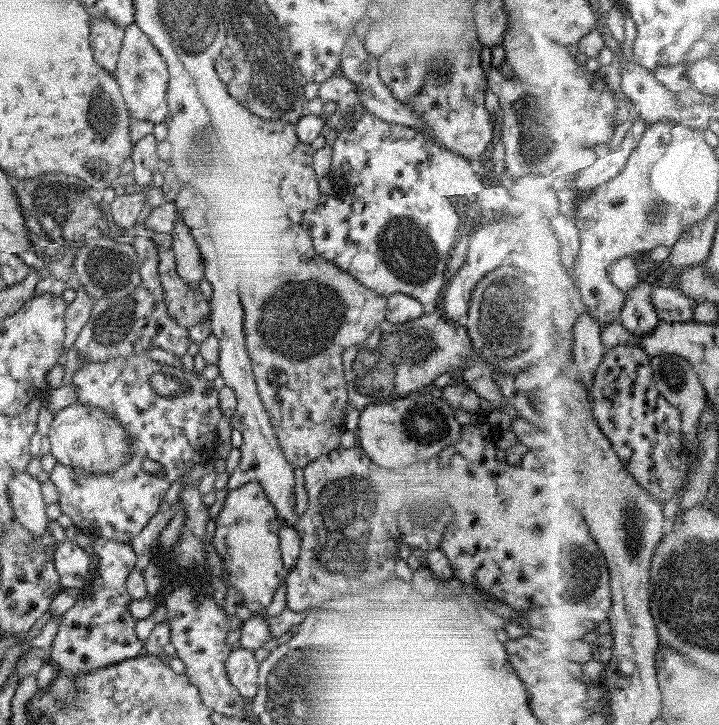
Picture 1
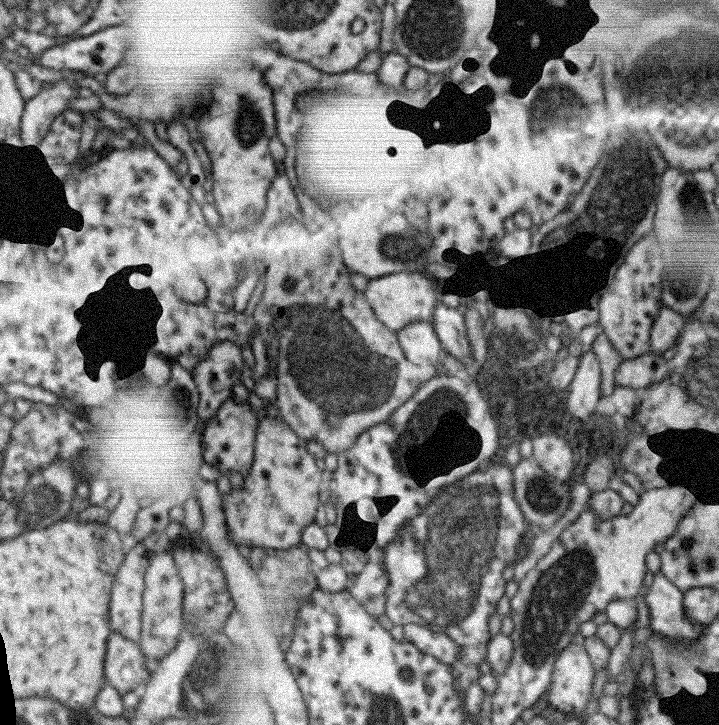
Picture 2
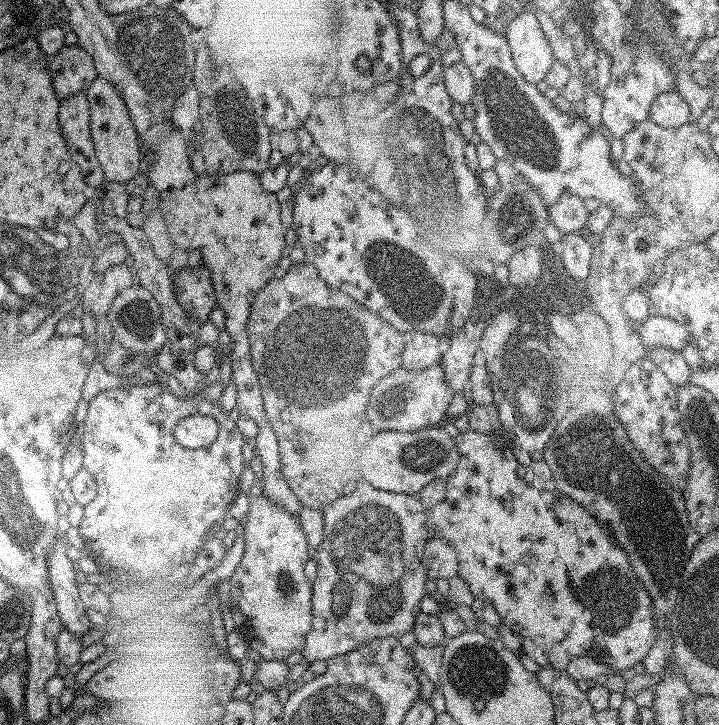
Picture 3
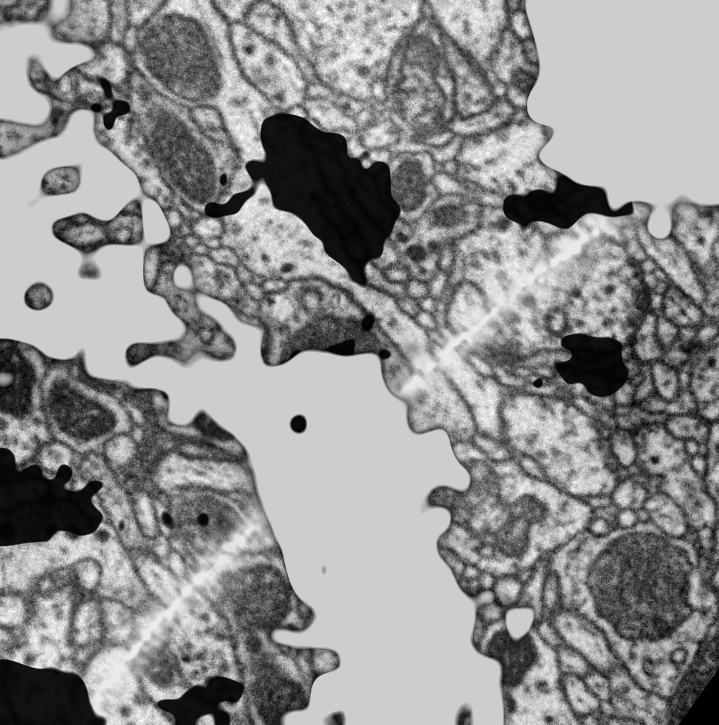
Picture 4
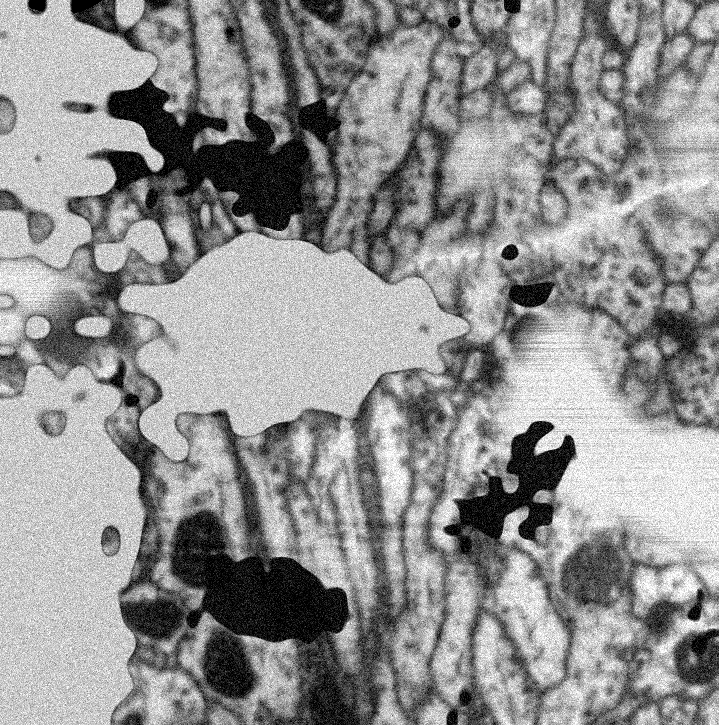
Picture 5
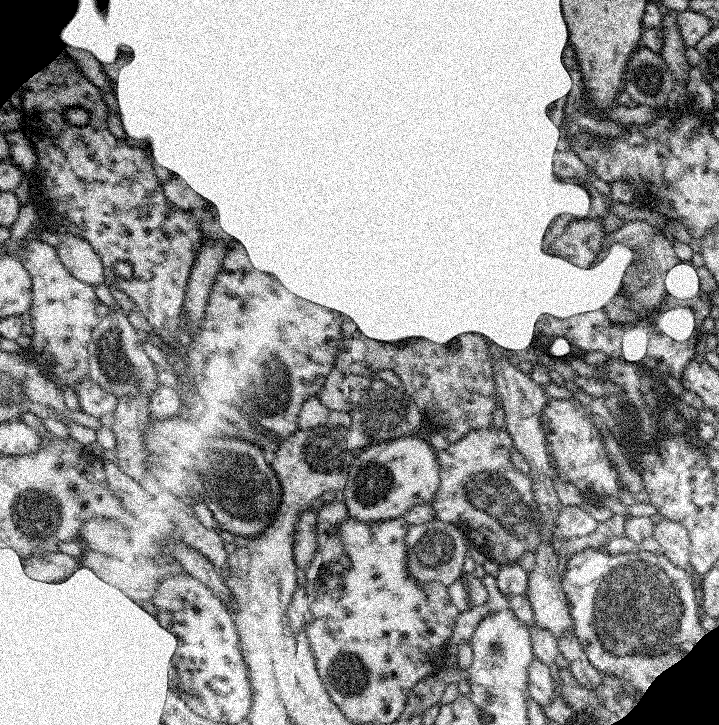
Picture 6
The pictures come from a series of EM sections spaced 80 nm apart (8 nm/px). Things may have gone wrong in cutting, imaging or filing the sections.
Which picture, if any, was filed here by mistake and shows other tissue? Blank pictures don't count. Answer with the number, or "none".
5

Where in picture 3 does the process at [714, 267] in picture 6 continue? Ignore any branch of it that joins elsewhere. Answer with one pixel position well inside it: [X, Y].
[62, 577]

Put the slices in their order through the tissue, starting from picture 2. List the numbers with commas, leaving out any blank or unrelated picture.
2, 3, 4, 1, 6

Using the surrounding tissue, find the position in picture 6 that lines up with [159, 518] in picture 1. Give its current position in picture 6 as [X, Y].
[638, 372]

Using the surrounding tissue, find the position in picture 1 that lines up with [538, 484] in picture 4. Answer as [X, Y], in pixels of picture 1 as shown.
[296, 553]

